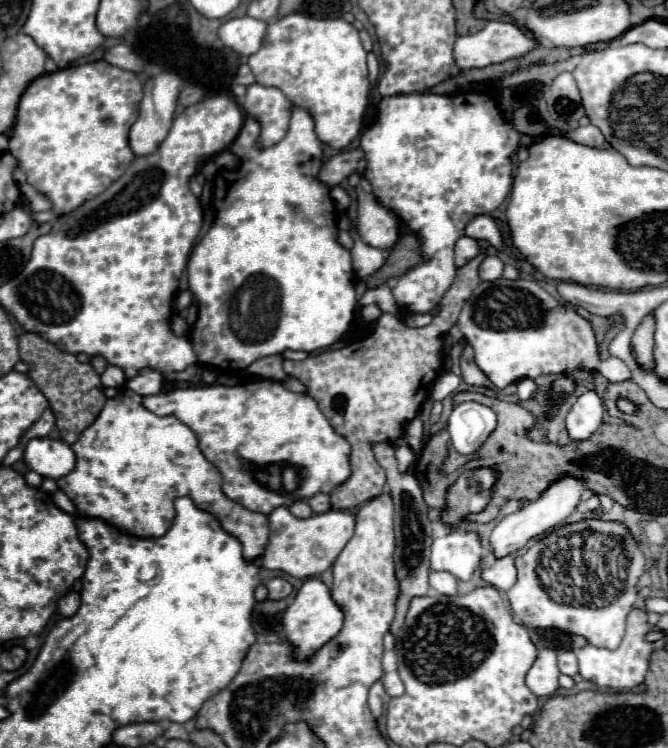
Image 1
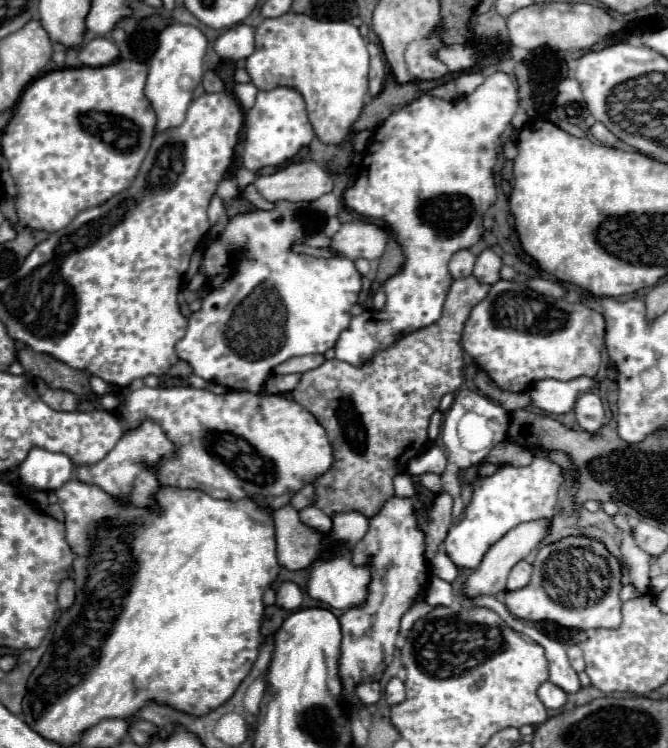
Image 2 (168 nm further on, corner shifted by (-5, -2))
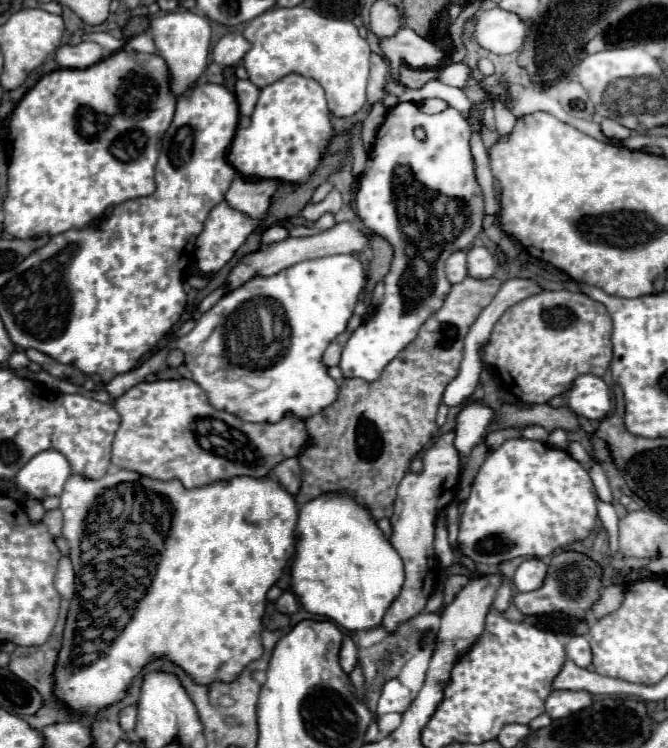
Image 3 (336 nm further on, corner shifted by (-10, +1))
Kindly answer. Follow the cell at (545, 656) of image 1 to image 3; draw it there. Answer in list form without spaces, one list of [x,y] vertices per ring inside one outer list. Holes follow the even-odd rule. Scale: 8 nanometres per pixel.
[[[552,691],[546,699],[546,713],[552,719],[562,719],[590,707],[590,703],[592,695],[588,691]]]

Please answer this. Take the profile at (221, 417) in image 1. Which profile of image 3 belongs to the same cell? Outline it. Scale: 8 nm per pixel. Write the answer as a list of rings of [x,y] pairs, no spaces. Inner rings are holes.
[[[190,379],[138,383],[116,399],[116,411],[120,413],[122,421],[112,441],[112,465],[118,469],[136,471],[152,479],[180,479],[188,489],[214,481],[226,481],[236,475],[266,477],[282,459],[296,457],[302,447],[306,447],[308,439],[304,421],[292,415],[284,417],[280,423],[246,423],[226,411],[214,409],[202,387]]]

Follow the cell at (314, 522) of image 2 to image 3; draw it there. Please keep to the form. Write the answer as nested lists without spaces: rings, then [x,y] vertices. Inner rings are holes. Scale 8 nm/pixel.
[[[346,491],[324,493],[300,507],[296,531],[296,557],[290,567],[290,577],[292,591],[294,595],[298,595],[298,601],[302,603],[304,611],[330,619],[348,633],[374,631],[382,627],[384,613],[400,595],[404,583],[404,565],[388,537],[376,525],[376,519],[370,515],[370,509],[360,505]]]

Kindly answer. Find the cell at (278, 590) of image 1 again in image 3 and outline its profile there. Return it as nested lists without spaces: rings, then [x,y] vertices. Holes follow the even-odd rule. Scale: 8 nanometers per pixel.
[[[286,591],[280,595],[280,599],[274,603],[274,607],[280,611],[280,613],[286,613],[286,615],[292,615],[296,609],[298,609],[298,601],[294,597],[294,593]]]

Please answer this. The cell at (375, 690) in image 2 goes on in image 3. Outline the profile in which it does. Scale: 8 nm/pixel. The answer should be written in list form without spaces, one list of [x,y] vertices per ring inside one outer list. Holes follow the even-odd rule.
[[[344,635],[344,641],[342,641],[342,647],[340,647],[340,653],[338,653],[338,659],[340,659],[340,667],[350,673],[356,665],[356,659],[358,659],[358,649],[352,641],[350,635]]]

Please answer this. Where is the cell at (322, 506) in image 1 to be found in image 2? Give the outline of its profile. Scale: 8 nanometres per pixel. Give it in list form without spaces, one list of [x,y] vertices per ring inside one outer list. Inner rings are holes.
[[[307,484],[303,490],[299,490],[299,492],[293,496],[291,504],[293,504],[297,510],[303,510],[305,506],[311,506],[311,504],[313,504],[313,486]]]

